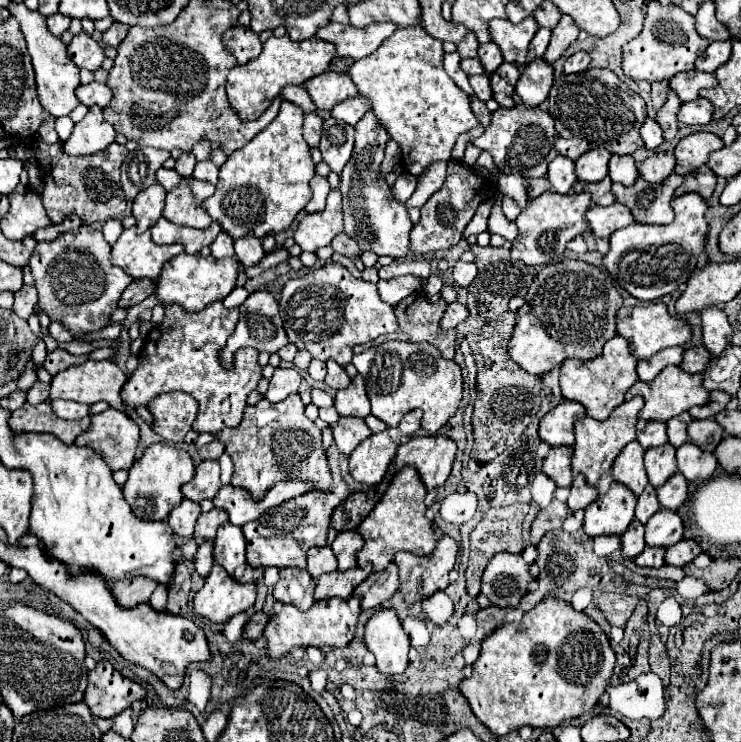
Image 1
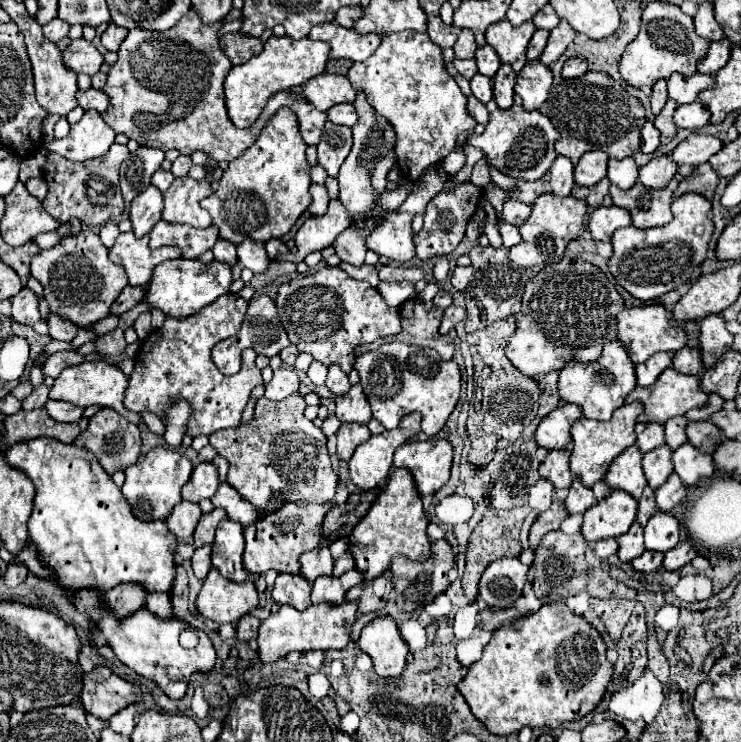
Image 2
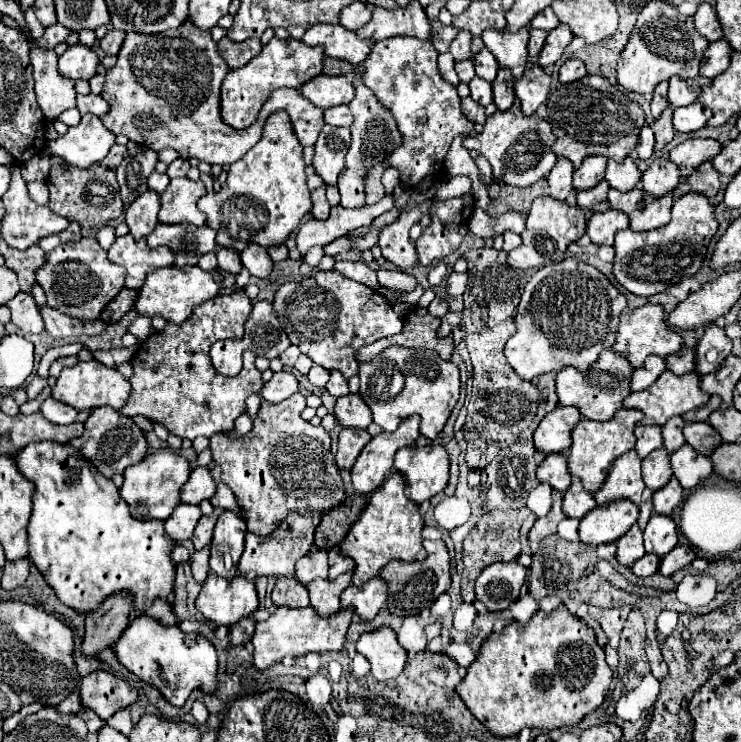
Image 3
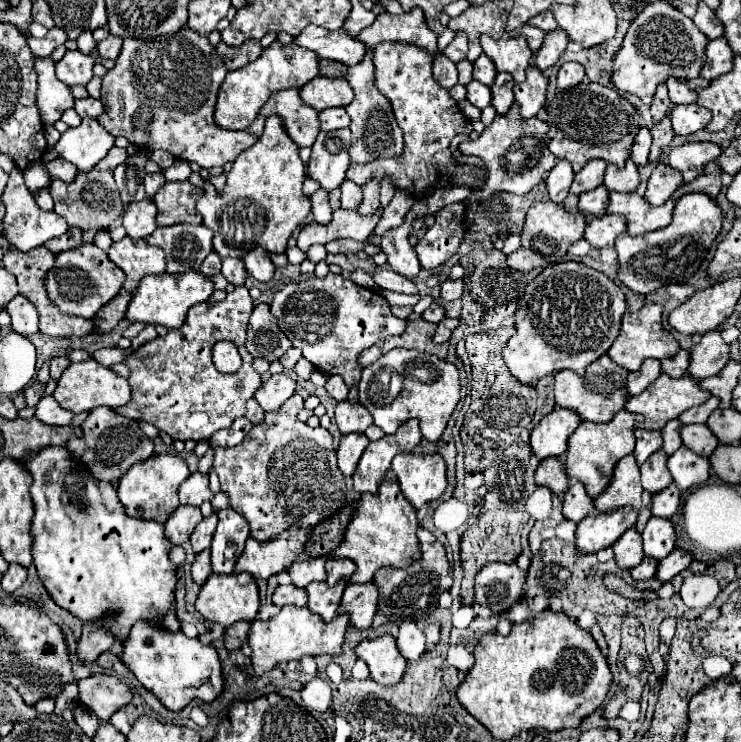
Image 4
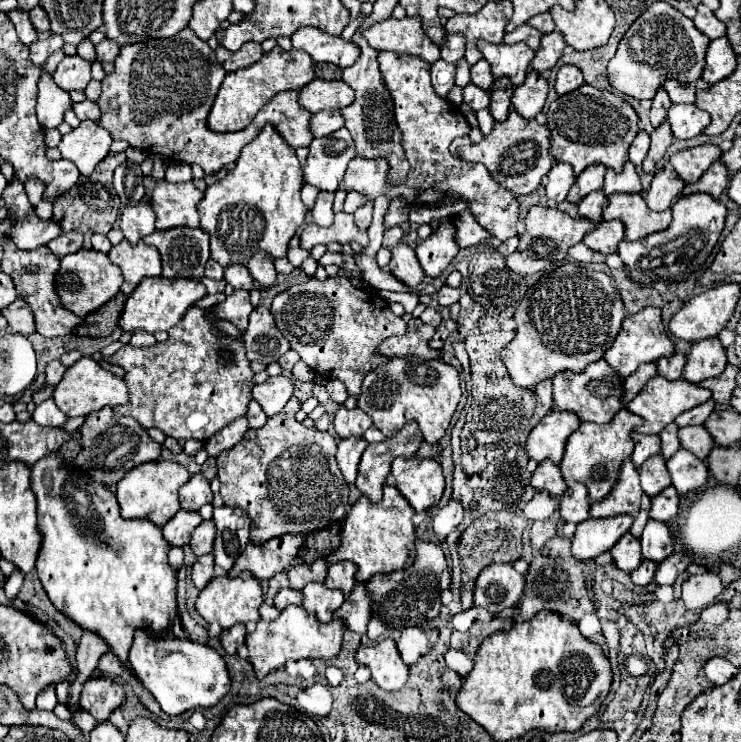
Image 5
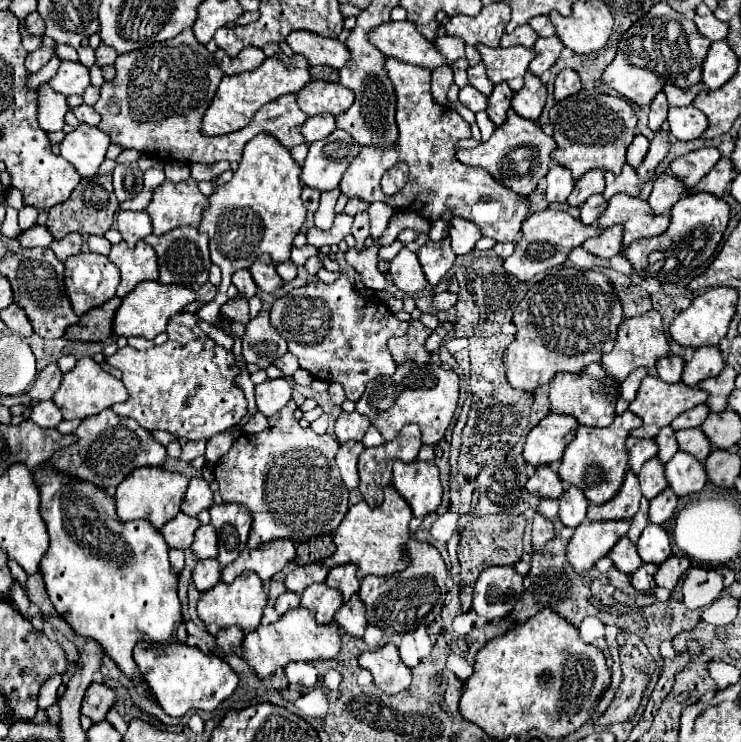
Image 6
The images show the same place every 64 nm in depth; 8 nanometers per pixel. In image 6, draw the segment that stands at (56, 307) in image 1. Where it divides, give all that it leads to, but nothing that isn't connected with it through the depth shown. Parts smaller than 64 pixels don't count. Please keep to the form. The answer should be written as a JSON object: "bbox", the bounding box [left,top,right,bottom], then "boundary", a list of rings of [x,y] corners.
{"bbox":[64,252,120,316],"boundary":[[[80,252],[76,256],[68,256],[68,260],[64,262],[64,268],[66,268],[64,286],[66,286],[66,294],[70,298],[70,304],[76,316],[82,316],[88,310],[114,298],[116,288],[120,284],[120,270],[106,256],[94,254],[94,252]]]}

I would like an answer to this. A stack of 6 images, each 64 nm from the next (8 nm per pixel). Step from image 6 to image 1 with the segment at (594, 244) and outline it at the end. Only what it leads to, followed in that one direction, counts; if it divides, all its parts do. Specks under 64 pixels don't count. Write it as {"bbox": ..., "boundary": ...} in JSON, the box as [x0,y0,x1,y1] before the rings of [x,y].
{"bbox":[586,202,634,238],"boundary":[[[614,202],[610,206],[596,206],[596,204],[592,204],[588,208],[588,212],[586,212],[586,220],[588,220],[594,236],[610,238],[610,234],[616,232],[618,228],[624,228],[624,226],[632,224],[634,216],[624,204]]]}

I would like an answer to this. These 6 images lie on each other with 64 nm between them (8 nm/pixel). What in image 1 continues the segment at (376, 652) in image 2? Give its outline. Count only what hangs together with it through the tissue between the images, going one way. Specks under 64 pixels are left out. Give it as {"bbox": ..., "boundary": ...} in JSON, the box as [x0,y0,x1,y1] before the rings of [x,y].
{"bbox":[364,608,410,674],"boundary":[[[394,608],[376,610],[366,622],[364,642],[376,656],[376,668],[386,674],[402,674],[408,668],[410,638]]]}

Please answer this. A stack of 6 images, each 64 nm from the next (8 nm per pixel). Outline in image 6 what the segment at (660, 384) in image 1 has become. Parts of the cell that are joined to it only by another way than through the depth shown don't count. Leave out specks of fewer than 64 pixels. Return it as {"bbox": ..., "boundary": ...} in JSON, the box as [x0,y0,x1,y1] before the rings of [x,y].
{"bbox":[630,376,708,438],"boundary":[[[646,376],[646,380],[642,380],[642,386],[636,394],[636,400],[630,404],[630,410],[642,418],[644,426],[632,430],[634,436],[638,438],[654,438],[664,426],[668,426],[678,414],[682,414],[684,410],[690,410],[692,406],[704,404],[708,398],[708,392],[700,390],[700,388],[690,388],[682,382],[678,384],[666,384],[664,380],[660,380],[658,376]]]}

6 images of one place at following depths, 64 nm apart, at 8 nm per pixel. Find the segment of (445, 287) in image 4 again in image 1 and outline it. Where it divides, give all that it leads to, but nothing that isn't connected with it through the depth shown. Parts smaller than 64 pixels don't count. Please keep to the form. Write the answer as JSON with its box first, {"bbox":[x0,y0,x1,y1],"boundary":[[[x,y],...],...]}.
{"bbox":[454,260,478,286],"boundary":[[[458,260],[456,266],[454,266],[454,282],[458,286],[470,286],[472,280],[476,278],[476,274],[478,274],[476,262],[462,262],[462,260]]]}

